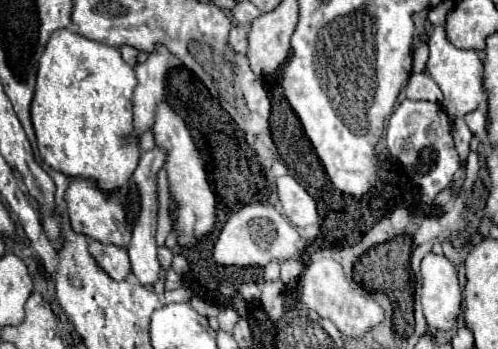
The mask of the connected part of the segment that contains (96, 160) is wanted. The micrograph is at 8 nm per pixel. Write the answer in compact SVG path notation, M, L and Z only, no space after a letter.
M59 28L51 34L39 58L31 120L37 134L39 156L49 164L47 174L57 186L55 202L59 210L67 208L67 176L93 178L107 192L121 190L131 180L137 168L139 148L135 140L123 144L121 138L133 130L131 94L135 84L135 70L121 58L117 48L89 40L67 28Z

